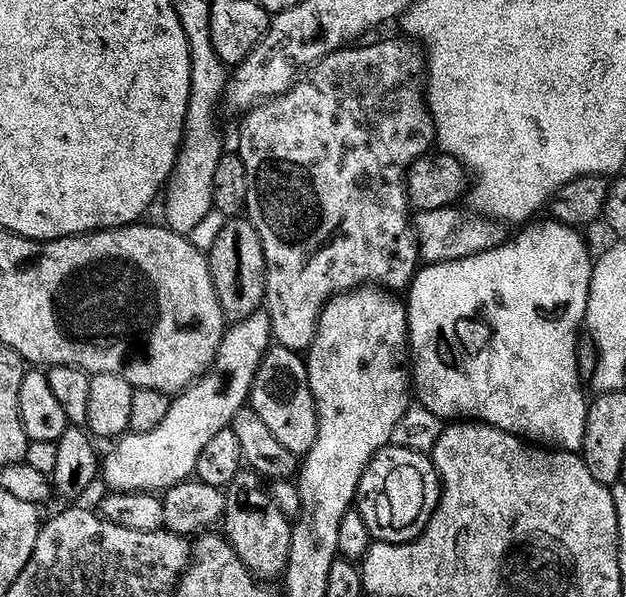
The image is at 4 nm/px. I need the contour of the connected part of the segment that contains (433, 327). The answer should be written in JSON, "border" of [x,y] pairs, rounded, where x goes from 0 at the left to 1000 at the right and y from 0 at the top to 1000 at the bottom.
{"border":[[[874,365],[864,375],[845,374],[832,380],[831,389],[805,404],[789,419],[752,429],[743,436],[727,436],[711,442],[685,442],[666,454],[649,489],[652,513],[652,559],[655,564],[655,596],[661,605],[661,650],[669,675],[693,692],[701,704],[728,707],[740,700],[748,707],[781,710],[818,730],[829,730],[843,740],[861,740],[869,747],[887,747],[903,757],[925,759],[933,749],[939,714],[941,665],[933,665],[933,650],[927,645],[927,596],[920,591],[920,575],[936,543],[939,501],[946,484],[946,451],[949,427],[939,417],[925,380],[899,375],[887,365]]]}

